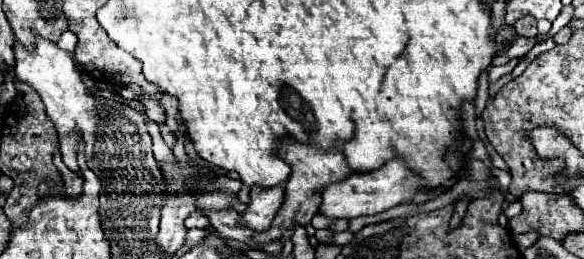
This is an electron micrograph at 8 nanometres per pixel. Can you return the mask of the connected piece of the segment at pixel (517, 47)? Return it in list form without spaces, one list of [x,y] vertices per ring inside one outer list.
[[[517,37],[517,39],[511,43],[511,47],[509,47],[509,51],[507,51],[507,57],[509,57],[509,59],[523,57],[523,55],[527,55],[527,53],[531,51],[531,47],[533,47],[535,43],[537,43],[537,37],[533,37],[533,39]]]

